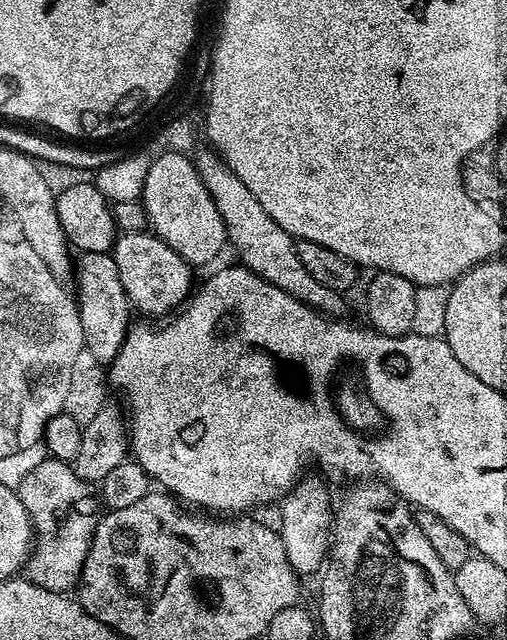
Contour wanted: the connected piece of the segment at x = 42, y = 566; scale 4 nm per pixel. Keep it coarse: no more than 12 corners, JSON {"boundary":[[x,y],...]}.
{"boundary":[[48,458],[16,488],[35,547],[24,579],[76,589],[98,517],[90,485]]}

